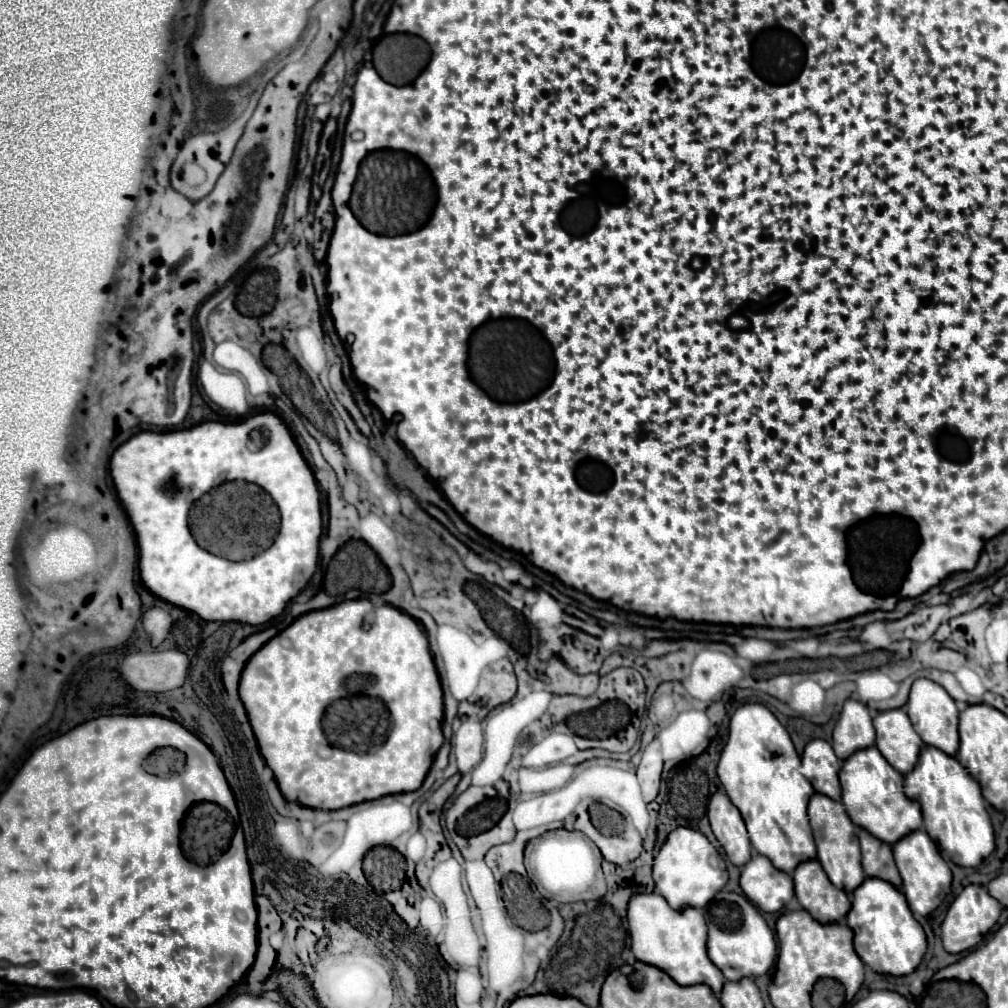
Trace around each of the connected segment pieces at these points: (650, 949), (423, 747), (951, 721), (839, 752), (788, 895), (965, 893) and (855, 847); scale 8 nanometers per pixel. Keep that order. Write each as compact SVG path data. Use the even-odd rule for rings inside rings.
M657 893L633 895L629 901L627 919L631 933L631 951L635 953L637 961L659 967L683 987L705 983L715 991L715 995L721 993L725 977L721 971L717 971L717 967L713 967L711 959L707 957L707 927L705 917L699 909L689 907L685 911L675 911Z
M369 599L341 601L339 605L301 615L247 661L239 695L245 703L261 755L273 769L281 793L287 801L313 809L343 809L383 795L415 791L421 787L435 753L443 745L443 689L425 629L401 609L393 605L373 605ZM355 693L377 695L393 715L393 731L389 731L385 747L379 747L375 753L358 754L329 747L325 735L321 735L321 711L325 711L331 701Z
M917 679L911 687L911 695L909 695L909 703L907 703L907 715L917 731L917 735L923 739L925 745L937 747L941 751L945 751L947 755L955 755L957 747L959 747L959 735L957 735L957 705L955 701L949 697L949 693L933 683L931 679Z
M847 699L839 721L833 729L833 751L839 759L847 759L853 751L861 751L875 743L874 713L867 705Z
M755 855L741 869L739 883L749 901L767 913L781 911L795 897L793 877L775 869L763 855Z
M967 885L949 907L945 921L941 925L941 941L945 951L963 953L975 947L983 939L983 935L997 923L999 915L1001 915L1001 905L997 903L997 899L989 895L989 891L983 885Z
M815 793L809 801L809 819L813 827L813 837L817 843L817 861L825 869L827 877L837 889L843 889L847 895L851 895L863 881L863 869L861 869L861 851L859 851L859 839L853 821L849 819L843 803L833 801L821 793Z

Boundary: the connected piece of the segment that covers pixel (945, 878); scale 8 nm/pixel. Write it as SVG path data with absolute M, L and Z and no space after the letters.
M919 829L919 831L909 833L901 841L897 841L893 845L893 855L895 855L897 869L901 873L901 879L903 879L901 891L911 911L915 915L929 915L931 911L935 911L943 903L947 893L951 891L951 881L953 881L951 869L945 863L945 859L941 857L937 845L929 839L929 835L923 829Z

